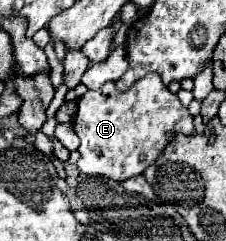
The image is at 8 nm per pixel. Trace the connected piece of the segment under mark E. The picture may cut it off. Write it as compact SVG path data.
M148 73L146 77L138 79L136 85L126 93L120 93L114 83L106 83L98 91L86 91L78 99L78 113L72 127L80 137L78 151L82 159L78 161L78 169L88 177L106 177L120 183L142 175L150 165L154 165L154 161L164 153L166 145L174 139L174 133L184 133L184 135L196 133L188 109L180 103L180 99L174 93L170 93L162 85L162 79L156 73Z

